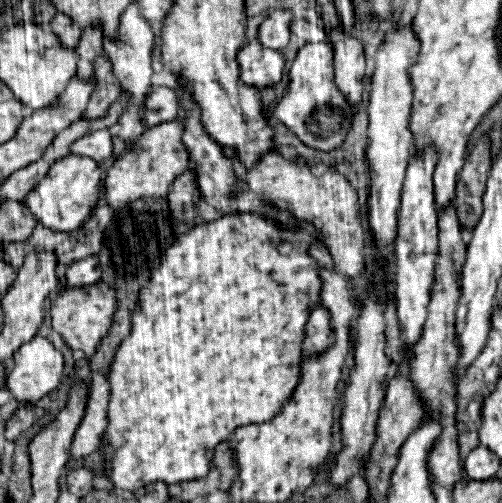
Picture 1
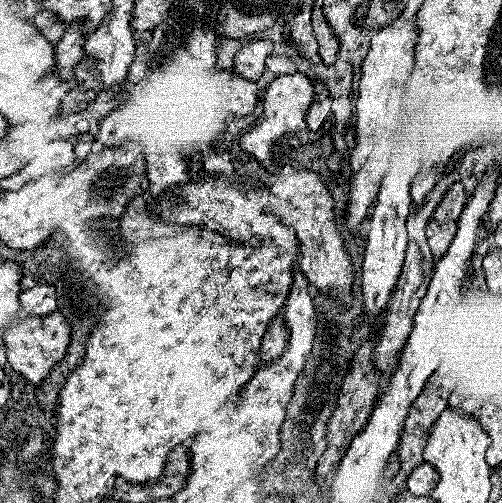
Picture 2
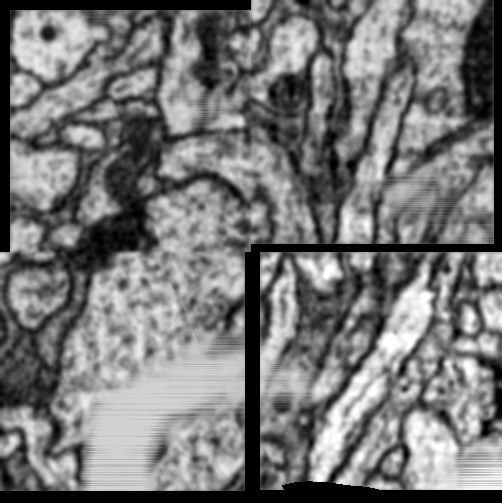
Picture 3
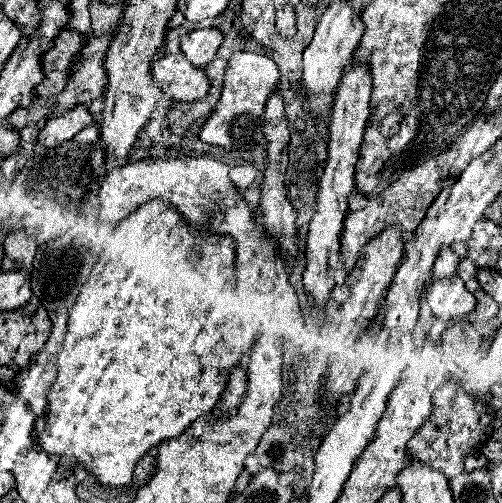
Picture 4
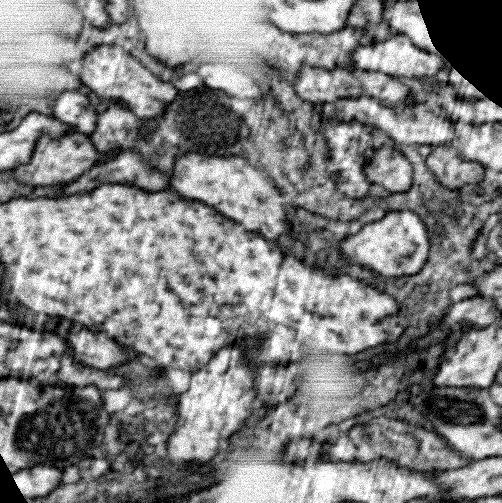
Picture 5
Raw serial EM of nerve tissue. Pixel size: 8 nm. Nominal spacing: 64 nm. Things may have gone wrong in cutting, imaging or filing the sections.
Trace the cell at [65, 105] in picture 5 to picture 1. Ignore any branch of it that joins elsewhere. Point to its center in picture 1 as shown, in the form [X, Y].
[87, 271]

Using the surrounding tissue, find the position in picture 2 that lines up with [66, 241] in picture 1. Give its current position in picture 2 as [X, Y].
[26, 262]

